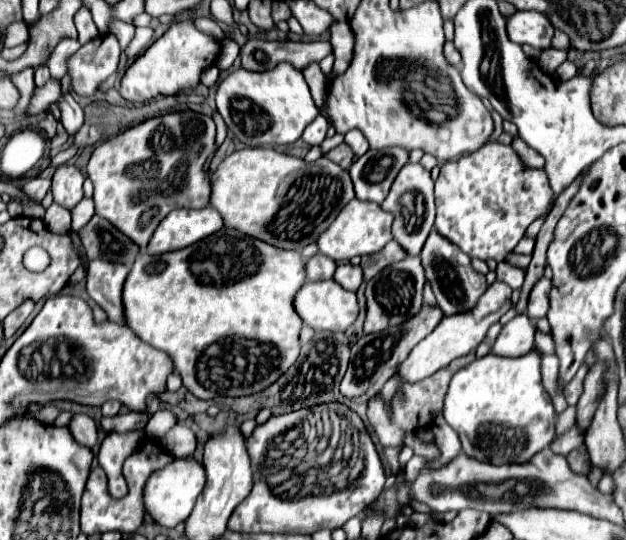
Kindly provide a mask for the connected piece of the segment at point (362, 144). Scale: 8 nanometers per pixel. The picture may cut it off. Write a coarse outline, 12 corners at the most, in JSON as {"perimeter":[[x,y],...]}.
{"perimeter":[[359,130],[345,134],[355,156],[369,150],[369,142]]}

